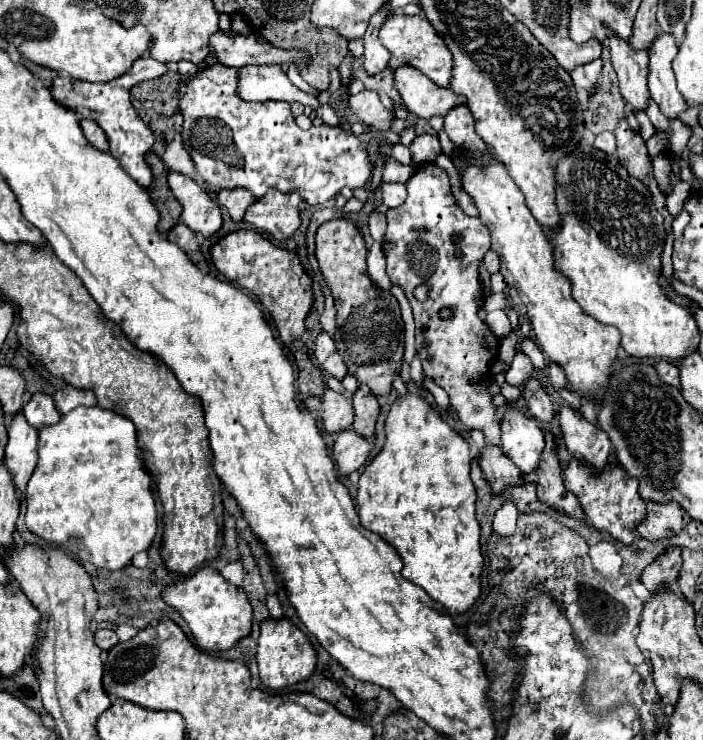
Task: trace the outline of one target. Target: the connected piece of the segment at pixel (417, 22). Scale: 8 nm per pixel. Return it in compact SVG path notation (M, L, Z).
M395 13L389 15L379 31L379 39L383 43L383 47L397 59L403 59L407 65L419 69L421 73L425 73L431 81L435 81L439 87L447 87L449 79L451 79L451 53L449 49L443 45L443 39L439 39L439 35L431 29L431 23L425 17L419 15L403 15L403 13Z

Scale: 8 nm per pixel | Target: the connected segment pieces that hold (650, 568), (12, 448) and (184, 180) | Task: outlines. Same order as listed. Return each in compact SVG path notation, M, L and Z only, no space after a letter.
M671 547L643 569L641 581L649 591L655 591L675 581L679 575L679 569L681 569L681 549Z
M19 413L15 421L9 421L9 443L5 449L5 465L13 475L17 497L23 497L27 481L35 469L35 445L37 431L27 425L25 417Z
M169 171L167 181L175 199L183 205L183 213L181 213L183 223L195 233L201 233L201 237L205 239L215 235L223 219L219 205L213 203L207 191L203 191L193 179L177 171Z

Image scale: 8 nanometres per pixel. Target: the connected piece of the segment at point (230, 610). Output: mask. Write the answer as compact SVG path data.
M203 567L191 577L165 587L163 601L167 605L173 605L181 613L191 629L195 643L205 651L227 651L251 633L251 603L247 601L247 595L241 587L231 585L211 567Z

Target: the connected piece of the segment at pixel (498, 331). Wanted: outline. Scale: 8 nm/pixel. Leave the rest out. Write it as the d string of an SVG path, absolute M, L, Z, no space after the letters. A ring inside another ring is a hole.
M501 309L487 313L487 315L485 315L485 323L489 325L489 329L493 331L493 335L495 335L497 339L507 337L509 331L511 331L511 323L509 323L505 311L501 311Z

